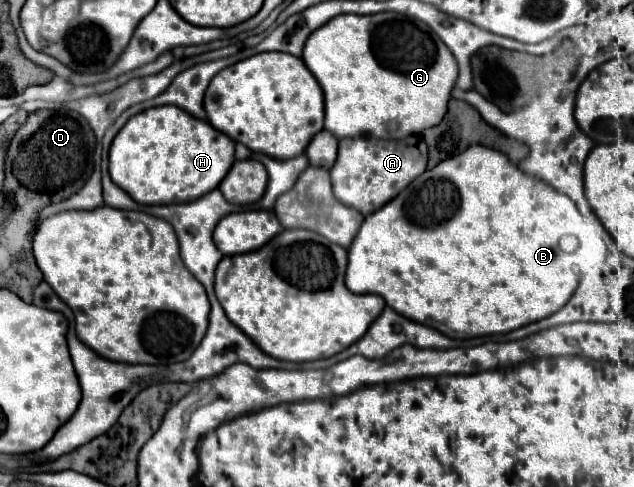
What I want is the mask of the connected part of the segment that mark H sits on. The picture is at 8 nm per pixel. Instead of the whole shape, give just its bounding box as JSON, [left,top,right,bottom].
[110,105,234,205]

